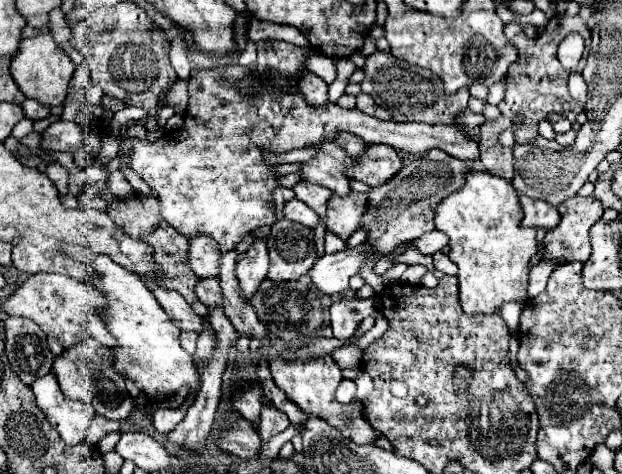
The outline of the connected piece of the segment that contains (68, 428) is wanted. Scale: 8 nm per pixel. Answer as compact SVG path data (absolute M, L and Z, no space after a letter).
M52 374L42 376L32 384L34 396L50 424L58 430L66 444L80 444L86 440L88 422L94 416L92 406L76 400L68 400Z

